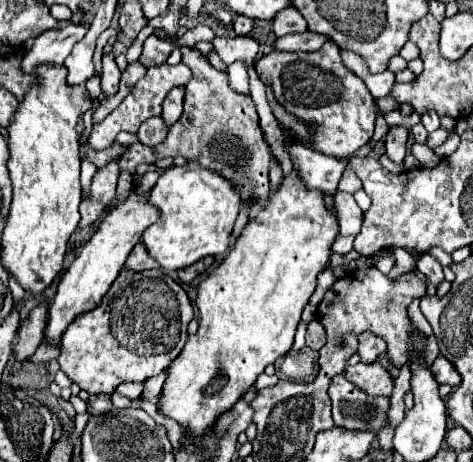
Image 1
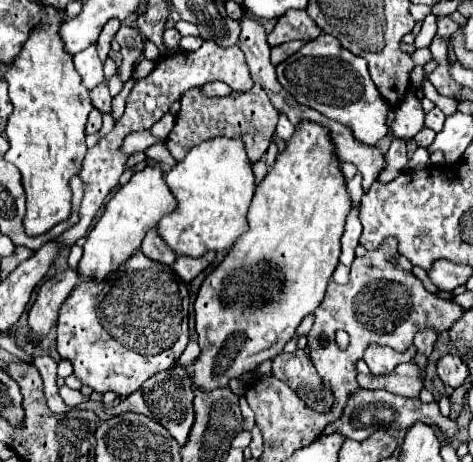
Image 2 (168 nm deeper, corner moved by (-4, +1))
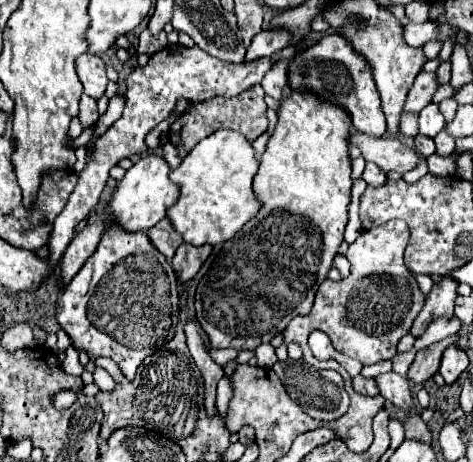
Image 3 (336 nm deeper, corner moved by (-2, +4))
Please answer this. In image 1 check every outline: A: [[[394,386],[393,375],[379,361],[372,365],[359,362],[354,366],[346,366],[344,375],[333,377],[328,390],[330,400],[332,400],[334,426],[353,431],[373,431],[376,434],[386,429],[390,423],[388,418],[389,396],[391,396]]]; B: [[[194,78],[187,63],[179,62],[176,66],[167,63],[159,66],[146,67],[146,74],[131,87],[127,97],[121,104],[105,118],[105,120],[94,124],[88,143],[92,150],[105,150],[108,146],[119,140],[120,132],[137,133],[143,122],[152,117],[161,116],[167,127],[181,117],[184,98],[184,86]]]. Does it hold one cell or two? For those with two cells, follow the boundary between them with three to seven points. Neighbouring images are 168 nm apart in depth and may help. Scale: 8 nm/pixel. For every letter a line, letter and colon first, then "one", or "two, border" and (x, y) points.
A: two, border (343, 375), (370, 395), (388, 397)
B: two, border (183, 87), (180, 85), (176, 86), (166, 94), (161, 104), (161, 115)

